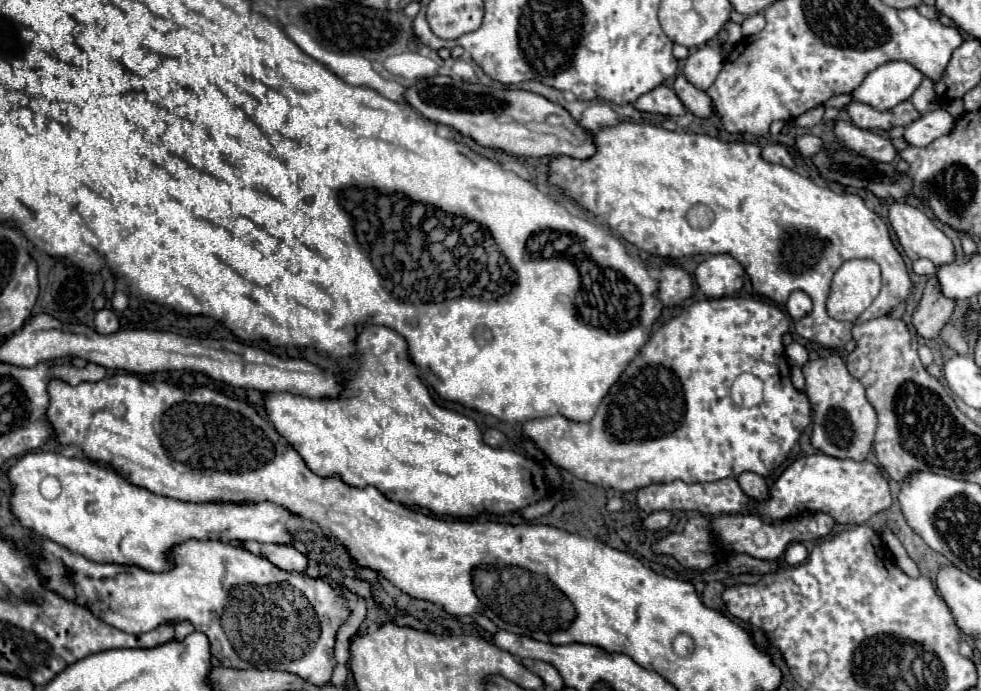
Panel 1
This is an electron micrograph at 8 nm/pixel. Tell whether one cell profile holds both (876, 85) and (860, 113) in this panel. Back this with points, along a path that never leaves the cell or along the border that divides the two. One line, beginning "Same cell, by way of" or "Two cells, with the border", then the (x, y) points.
Two cells, with the border (853, 101), (868, 104), (871, 108), (878, 111), (887, 111), (895, 109), (900, 103), (906, 102), (909, 99)

